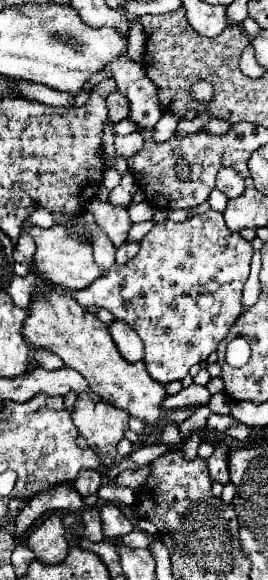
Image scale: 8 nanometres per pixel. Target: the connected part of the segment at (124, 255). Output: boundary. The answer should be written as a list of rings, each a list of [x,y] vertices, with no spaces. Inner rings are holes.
[[[123,243],[117,249],[117,265],[125,265],[139,251],[139,243]]]

